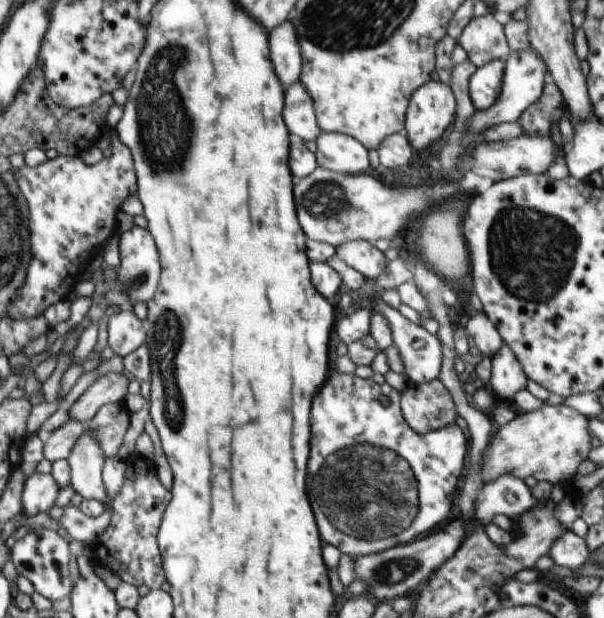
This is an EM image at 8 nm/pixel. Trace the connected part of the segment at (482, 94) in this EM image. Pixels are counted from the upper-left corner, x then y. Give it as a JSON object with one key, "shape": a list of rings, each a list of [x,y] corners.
{"shape":[[[501,59],[486,62],[470,75],[467,90],[476,110],[488,109],[499,96],[505,62]]]}

